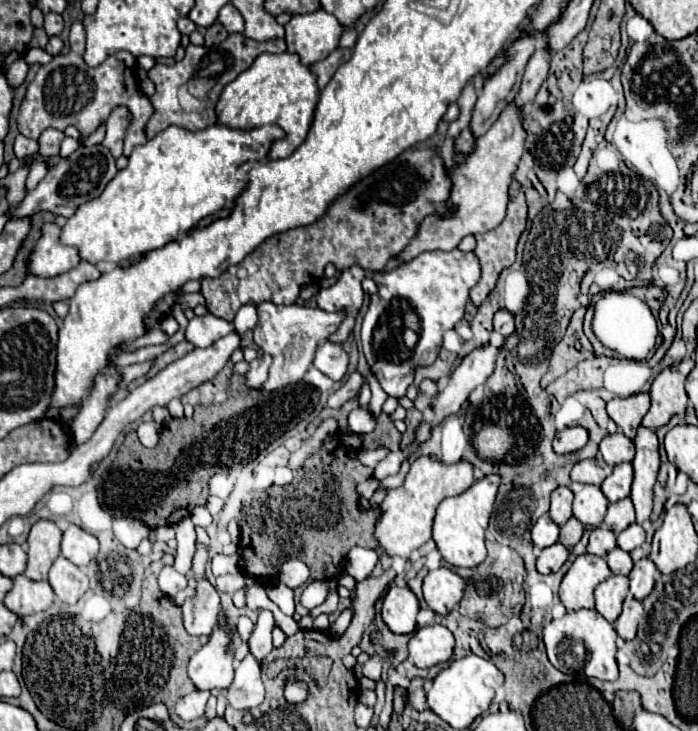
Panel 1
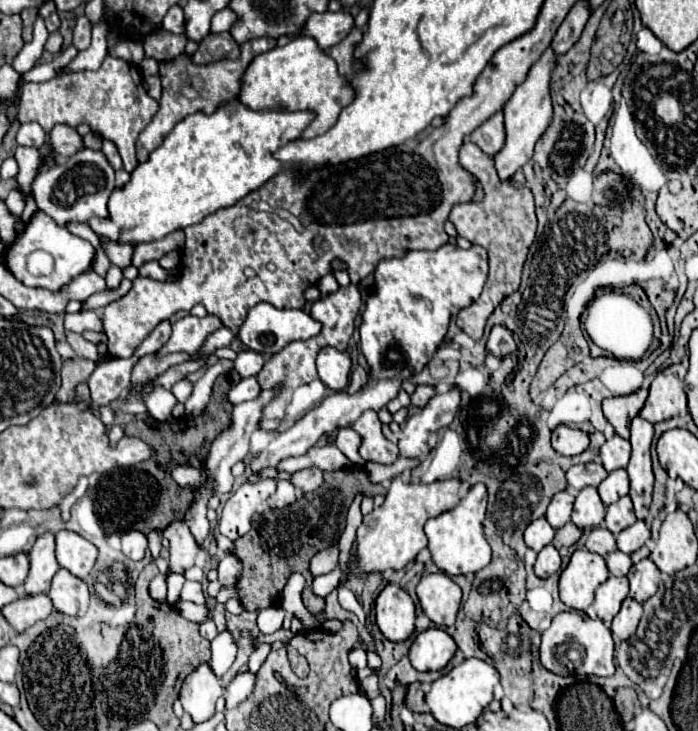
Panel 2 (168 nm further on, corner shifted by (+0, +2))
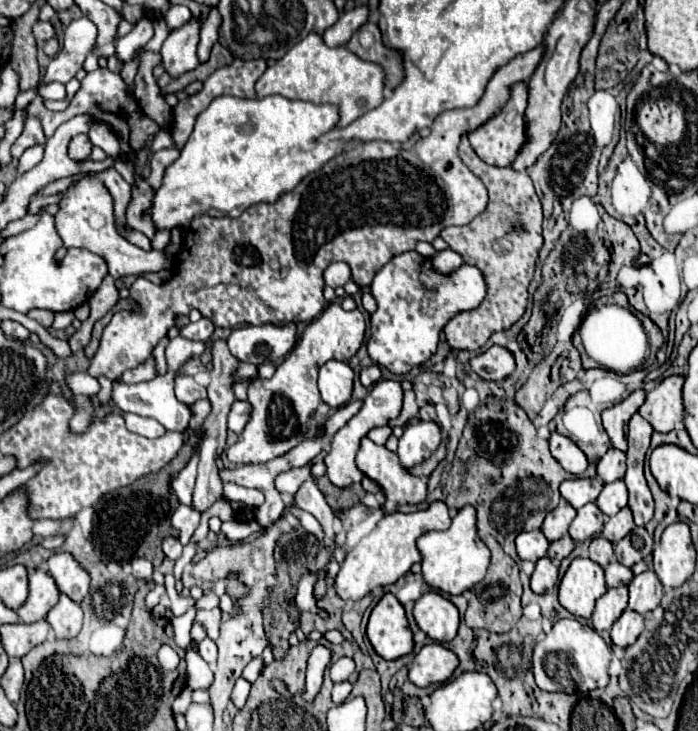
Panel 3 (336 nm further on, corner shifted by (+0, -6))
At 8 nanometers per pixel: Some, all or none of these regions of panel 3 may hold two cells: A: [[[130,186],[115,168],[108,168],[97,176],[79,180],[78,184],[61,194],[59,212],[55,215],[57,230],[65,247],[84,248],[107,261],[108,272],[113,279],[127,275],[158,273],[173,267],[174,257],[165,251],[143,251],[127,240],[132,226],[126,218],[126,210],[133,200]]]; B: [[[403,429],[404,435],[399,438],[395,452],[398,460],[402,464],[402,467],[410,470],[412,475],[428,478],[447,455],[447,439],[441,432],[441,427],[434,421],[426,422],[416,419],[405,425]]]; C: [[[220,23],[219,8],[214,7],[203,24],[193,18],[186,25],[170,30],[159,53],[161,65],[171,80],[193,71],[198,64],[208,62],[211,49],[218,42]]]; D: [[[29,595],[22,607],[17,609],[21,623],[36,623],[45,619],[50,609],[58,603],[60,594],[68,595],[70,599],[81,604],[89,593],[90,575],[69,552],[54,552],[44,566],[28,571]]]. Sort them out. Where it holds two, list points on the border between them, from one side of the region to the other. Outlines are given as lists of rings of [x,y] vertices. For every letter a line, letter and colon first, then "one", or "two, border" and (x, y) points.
A: two, border (97, 176), (111, 197), (115, 229), (126, 239)
B: two, border (444, 436), (434, 452), (409, 469)
C: two, border (201, 24), (196, 45), (196, 56), (199, 63)
D: two, border (43, 566), (43, 569), (61, 593)

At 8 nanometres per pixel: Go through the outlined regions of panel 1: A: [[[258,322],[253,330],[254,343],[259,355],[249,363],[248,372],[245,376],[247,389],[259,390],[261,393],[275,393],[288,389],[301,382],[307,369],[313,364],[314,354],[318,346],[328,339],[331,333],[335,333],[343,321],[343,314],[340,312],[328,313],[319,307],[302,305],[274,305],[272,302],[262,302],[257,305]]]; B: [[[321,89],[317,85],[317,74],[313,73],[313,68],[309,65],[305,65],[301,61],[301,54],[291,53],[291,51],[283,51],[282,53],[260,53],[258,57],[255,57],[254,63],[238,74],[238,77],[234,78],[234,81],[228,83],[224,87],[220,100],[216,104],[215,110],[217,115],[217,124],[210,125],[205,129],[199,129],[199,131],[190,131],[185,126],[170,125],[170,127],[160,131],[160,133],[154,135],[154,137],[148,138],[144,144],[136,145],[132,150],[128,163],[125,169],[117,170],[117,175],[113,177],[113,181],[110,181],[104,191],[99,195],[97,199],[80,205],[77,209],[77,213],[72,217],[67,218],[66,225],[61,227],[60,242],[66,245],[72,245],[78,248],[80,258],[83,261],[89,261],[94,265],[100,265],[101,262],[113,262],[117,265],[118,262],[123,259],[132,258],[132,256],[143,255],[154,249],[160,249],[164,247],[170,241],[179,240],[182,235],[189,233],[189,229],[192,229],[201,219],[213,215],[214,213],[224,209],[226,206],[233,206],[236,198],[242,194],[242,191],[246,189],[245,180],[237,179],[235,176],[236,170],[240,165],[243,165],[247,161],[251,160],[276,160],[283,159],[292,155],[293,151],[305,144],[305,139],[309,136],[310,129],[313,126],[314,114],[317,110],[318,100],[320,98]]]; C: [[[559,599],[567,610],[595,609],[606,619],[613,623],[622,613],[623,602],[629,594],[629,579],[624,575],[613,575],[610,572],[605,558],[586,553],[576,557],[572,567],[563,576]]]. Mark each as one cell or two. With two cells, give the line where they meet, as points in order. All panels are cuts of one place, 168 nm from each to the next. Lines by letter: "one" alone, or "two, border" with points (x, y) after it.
A: two, border (259, 351), (264, 351), (270, 357), (268, 375), (259, 389)
B: two, border (217, 124), (238, 128), (277, 124), (285, 135), (271, 145), (267, 157)
C: two, border (612, 575), (610, 574), (602, 580), (593, 590), (595, 608)

